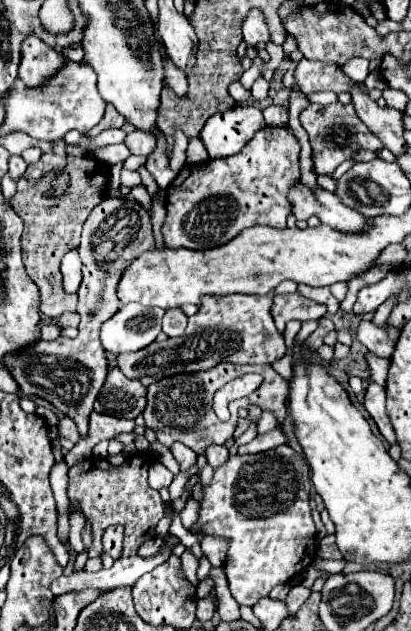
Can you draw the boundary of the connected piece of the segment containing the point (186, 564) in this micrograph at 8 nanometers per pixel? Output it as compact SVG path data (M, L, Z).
M185 550L180 559L182 562L183 571L185 571L185 577L197 588L199 584L196 576L197 568L199 565L198 560L188 550Z

